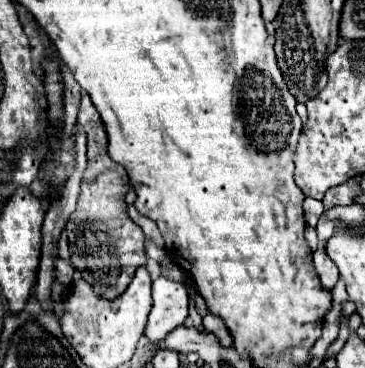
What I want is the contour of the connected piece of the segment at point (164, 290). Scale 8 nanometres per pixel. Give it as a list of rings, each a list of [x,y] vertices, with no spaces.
[[[160,275],[152,283],[152,311],[146,325],[146,337],[150,343],[162,341],[172,329],[182,325],[188,317],[188,293],[180,281]]]

